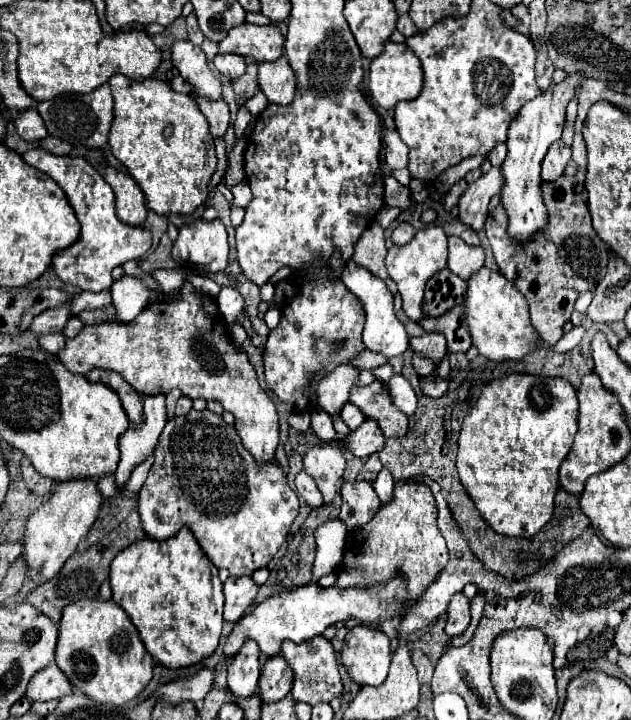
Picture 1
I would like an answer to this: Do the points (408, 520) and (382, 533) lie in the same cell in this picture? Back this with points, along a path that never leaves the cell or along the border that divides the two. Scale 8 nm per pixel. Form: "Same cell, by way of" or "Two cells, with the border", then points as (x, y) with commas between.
Same cell, by way of (392, 531)

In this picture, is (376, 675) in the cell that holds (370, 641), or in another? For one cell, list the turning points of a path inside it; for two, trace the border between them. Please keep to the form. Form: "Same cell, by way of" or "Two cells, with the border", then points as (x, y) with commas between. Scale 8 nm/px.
Same cell, by way of (378, 674)

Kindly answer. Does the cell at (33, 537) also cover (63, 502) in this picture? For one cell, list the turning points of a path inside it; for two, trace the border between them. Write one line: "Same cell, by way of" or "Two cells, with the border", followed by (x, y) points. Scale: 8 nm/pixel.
Same cell, by way of (55, 519)

